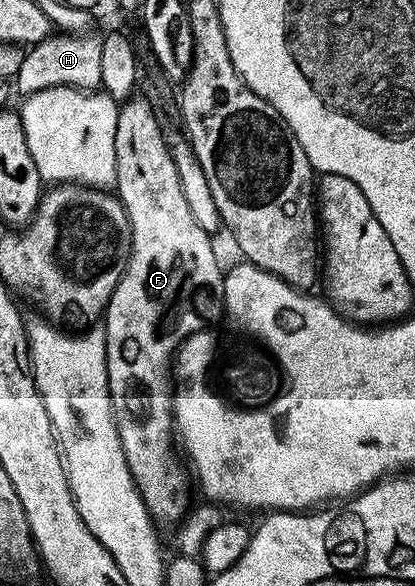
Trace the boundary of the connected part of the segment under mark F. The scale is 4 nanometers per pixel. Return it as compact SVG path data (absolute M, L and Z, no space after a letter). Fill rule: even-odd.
M141 94L125 101L118 110L114 184L116 195L128 214L132 246L130 260L104 313L108 390L116 428L124 446L124 458L128 462L128 470L136 482L138 492L144 498L150 517L159 525L174 526L186 516L192 502L190 484L186 481L187 469L176 451L176 388L175 385L174 388L170 385L172 361L178 349L203 327L200 304L197 299L194 301L194 295L198 288L217 289L224 279L224 268L218 265L218 256L214 253L213 242L210 241L213 240L211 233L203 230L200 222L192 218L192 210L188 210L184 190L180 190L180 174L176 170L171 145L166 145L162 124L158 121L153 106Z

